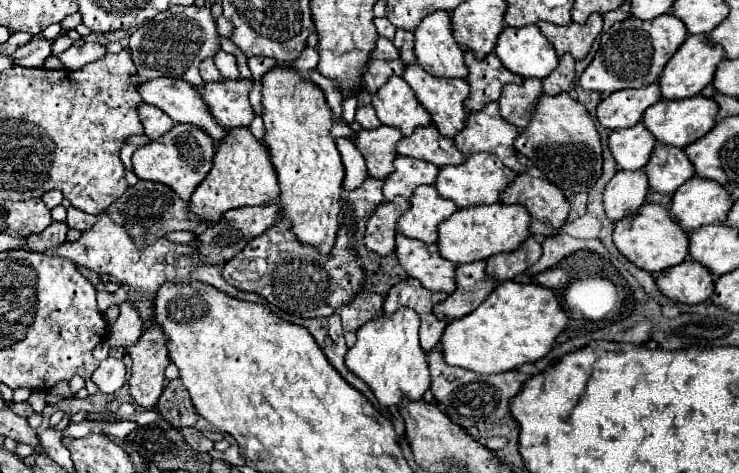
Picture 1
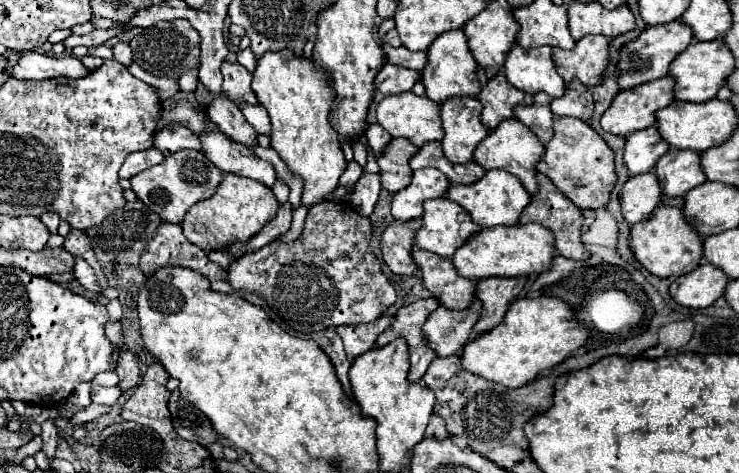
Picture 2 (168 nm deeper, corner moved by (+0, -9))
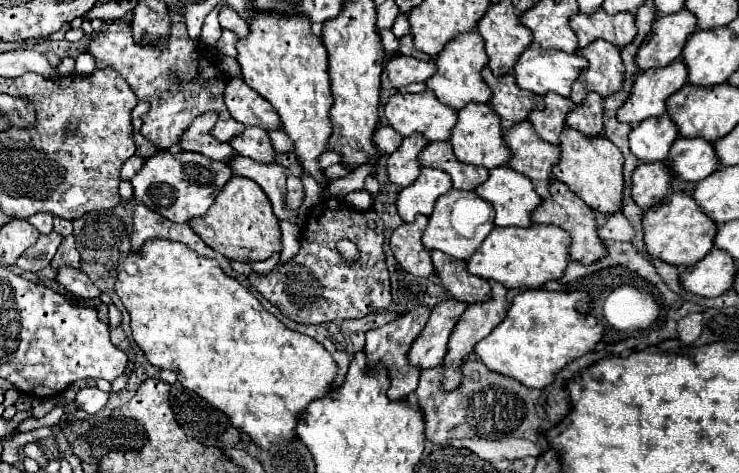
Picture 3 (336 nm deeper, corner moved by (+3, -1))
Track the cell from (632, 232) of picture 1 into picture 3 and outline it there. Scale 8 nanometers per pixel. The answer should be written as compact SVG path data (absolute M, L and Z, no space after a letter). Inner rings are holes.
M673 193L645 211L645 245L651 257L677 267L689 267L701 261L711 249L717 235L717 223L711 221L689 193Z

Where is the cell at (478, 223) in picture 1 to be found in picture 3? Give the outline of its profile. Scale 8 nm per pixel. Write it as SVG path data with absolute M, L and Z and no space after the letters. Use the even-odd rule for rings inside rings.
M553 225L495 227L475 255L467 261L467 269L481 279L501 283L507 289L539 289L547 281L563 277L569 263L569 245L569 233Z

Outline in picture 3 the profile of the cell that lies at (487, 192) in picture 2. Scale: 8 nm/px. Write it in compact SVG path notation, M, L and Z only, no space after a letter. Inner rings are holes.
M511 167L489 171L489 179L475 191L493 205L497 227L529 227L531 213L541 205L529 177Z

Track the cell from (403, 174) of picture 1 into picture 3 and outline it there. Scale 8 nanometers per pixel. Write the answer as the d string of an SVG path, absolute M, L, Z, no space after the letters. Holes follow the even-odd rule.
M423 167L419 179L399 193L397 209L401 219L405 223L411 223L419 213L429 217L433 213L437 197L445 195L451 187L451 177L445 171Z

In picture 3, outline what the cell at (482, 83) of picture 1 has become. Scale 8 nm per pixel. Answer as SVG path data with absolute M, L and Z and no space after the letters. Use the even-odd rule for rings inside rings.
M485 67L483 69L483 79L493 91L491 107L493 107L495 113L499 113L503 129L509 129L511 125L515 125L519 121L525 121L529 111L533 111L533 109L545 109L543 97L533 95L533 93L525 93L525 89L521 89L515 83L513 75L495 77Z

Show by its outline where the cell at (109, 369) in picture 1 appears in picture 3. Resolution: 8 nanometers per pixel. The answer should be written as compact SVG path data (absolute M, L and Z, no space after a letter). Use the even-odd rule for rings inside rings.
M87 387L87 389L81 389L81 391L77 393L75 403L77 403L77 407L79 407L81 411L93 415L93 413L99 413L99 411L105 407L107 399L109 399L107 393L99 391L97 387Z

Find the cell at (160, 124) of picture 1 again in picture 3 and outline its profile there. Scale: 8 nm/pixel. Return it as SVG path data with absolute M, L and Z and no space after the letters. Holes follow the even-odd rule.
M205 113L201 117L197 117L197 121L193 123L193 127L189 127L185 131L185 137L181 137L181 147L185 151L195 151L201 153L213 161L221 161L221 163L231 163L233 157L237 157L239 153L229 145L229 143L221 143L215 137L209 135L209 129L215 125L215 113Z

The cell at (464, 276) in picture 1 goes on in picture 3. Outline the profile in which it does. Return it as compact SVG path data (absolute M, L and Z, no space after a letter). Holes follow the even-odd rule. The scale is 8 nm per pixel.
M445 299L431 311L425 329L419 333L419 337L413 341L407 353L411 365L419 369L431 369L441 365L447 353L449 335L457 325L457 321L461 319L465 307L467 305L457 299Z

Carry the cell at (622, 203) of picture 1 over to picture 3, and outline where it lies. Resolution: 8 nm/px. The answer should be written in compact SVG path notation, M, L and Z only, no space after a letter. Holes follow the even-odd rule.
M641 163L633 171L633 185L631 193L637 205L641 207L653 207L657 205L667 191L671 189L673 173L669 165L665 163Z

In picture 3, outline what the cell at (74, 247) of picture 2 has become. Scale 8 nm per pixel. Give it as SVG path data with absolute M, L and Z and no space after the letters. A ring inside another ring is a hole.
M73 235L65 237L51 261L51 269L57 271L59 267L79 267L79 251L75 249Z

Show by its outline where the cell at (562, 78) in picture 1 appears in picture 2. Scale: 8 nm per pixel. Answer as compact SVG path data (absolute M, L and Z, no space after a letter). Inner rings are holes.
M572 79L572 83L566 87L566 93L558 99L552 99L550 109L558 117L568 115L568 117L588 121L592 115L592 109L594 109L594 99L580 81Z

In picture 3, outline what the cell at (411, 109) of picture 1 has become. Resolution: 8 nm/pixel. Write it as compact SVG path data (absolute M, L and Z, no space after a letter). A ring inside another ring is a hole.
M425 89L423 93L415 93L415 95L395 93L385 105L385 117L389 119L391 127L403 137L409 137L411 133L423 133L429 141L449 141L451 131L457 123L457 111L439 103L439 99L431 93L431 89Z

